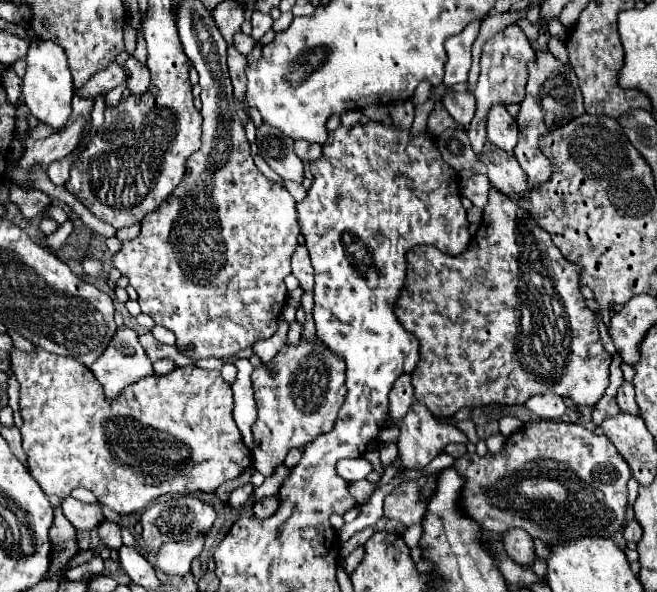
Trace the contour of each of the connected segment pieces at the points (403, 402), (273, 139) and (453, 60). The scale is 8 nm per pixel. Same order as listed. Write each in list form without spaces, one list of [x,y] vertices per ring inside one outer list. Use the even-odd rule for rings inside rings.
[[[403,374],[393,382],[393,388],[389,392],[389,416],[395,422],[401,420],[413,402],[415,402],[415,394],[411,386],[411,374]]]
[[[263,122],[257,128],[257,146],[259,146],[259,156],[281,178],[303,182],[303,164],[293,152],[293,140],[287,138],[281,130]]]
[[[471,22],[463,34],[451,36],[445,42],[447,64],[445,64],[445,86],[453,86],[459,82],[467,82],[467,74],[471,68],[471,46],[477,38],[479,22]]]

